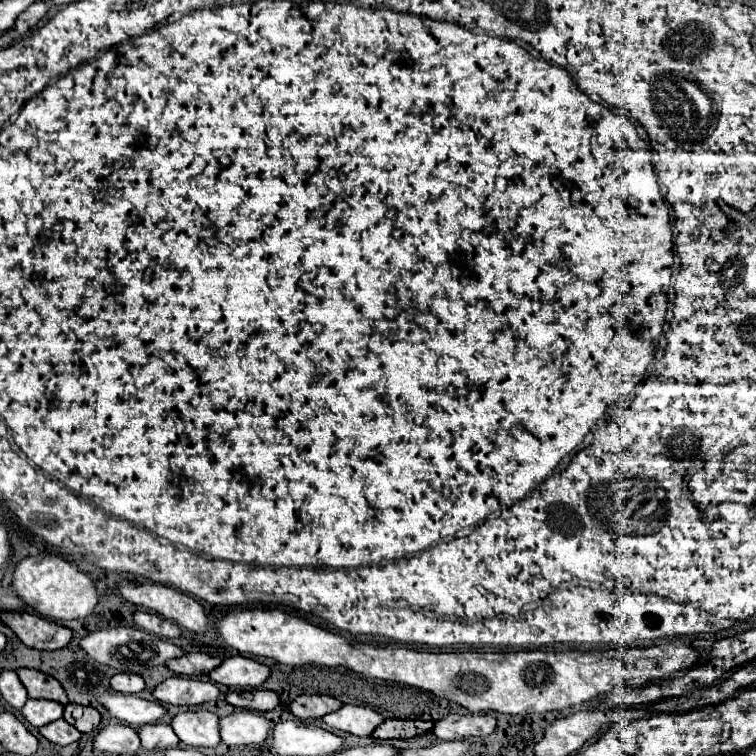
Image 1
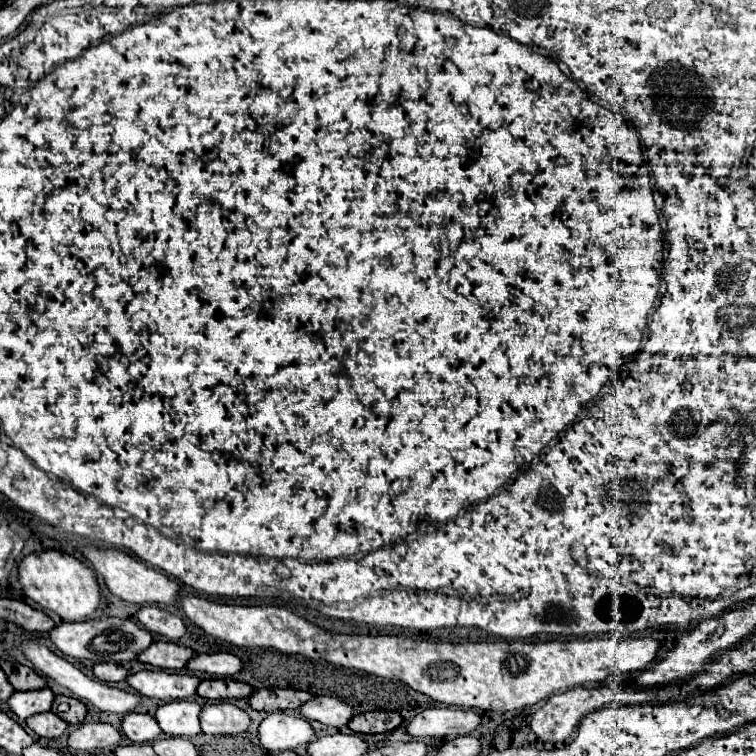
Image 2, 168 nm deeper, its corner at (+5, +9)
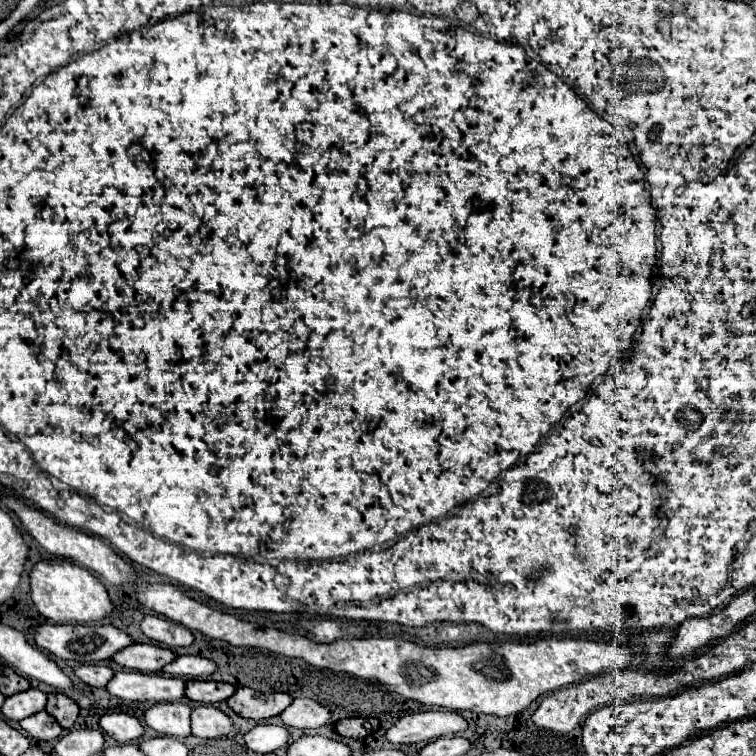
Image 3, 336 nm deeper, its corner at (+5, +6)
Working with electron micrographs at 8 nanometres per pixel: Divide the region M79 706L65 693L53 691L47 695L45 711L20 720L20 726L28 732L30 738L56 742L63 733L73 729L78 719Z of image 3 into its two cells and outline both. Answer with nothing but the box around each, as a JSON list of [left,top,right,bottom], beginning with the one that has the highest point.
[[45,690,79,732],[19,711,66,742]]

